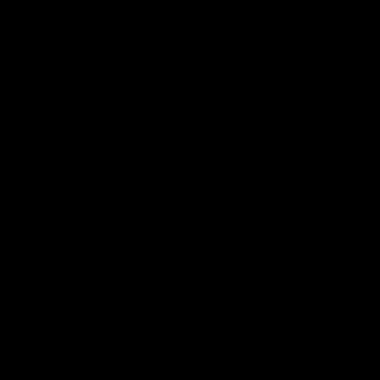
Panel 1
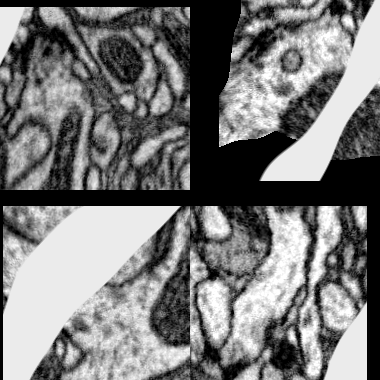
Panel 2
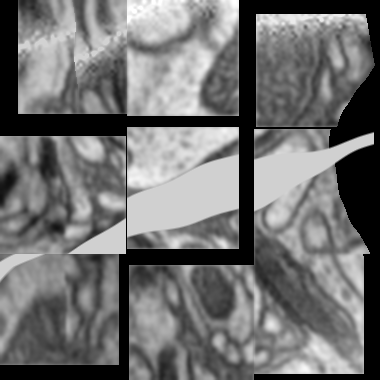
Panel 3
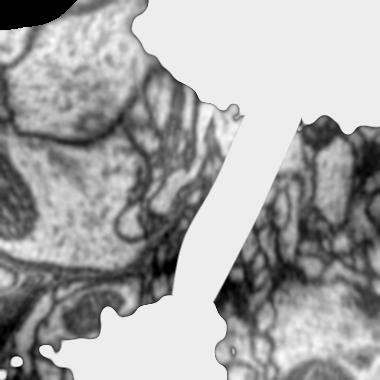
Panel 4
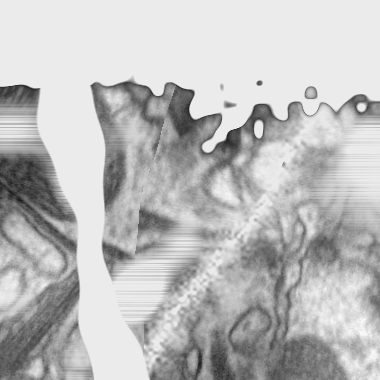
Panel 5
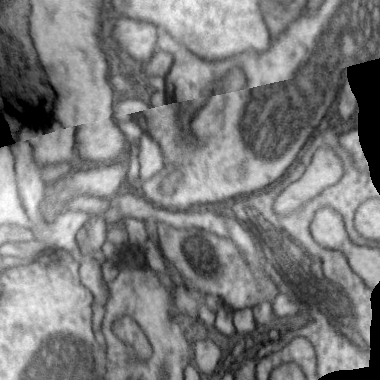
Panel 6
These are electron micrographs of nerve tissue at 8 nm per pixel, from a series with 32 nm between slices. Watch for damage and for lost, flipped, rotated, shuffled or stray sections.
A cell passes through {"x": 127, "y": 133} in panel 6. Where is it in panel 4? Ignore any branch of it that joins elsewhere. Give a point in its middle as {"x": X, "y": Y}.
{"x": 154, "y": 187}

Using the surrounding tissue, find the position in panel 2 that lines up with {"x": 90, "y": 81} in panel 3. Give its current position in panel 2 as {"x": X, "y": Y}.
{"x": 332, "y": 275}

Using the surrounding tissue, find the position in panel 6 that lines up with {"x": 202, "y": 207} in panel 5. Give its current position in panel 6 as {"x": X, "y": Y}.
{"x": 171, "y": 182}

